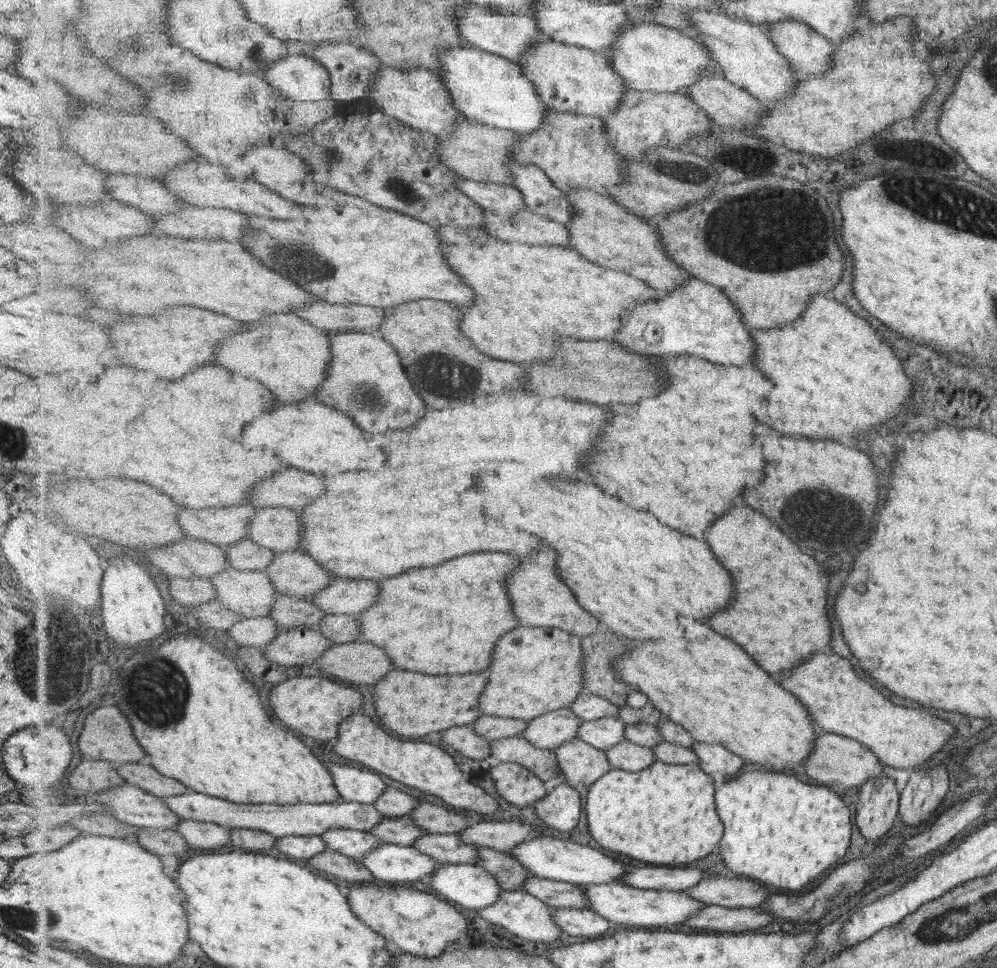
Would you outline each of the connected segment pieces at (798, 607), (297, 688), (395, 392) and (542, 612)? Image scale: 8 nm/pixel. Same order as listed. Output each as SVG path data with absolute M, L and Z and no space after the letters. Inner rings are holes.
M739 506L729 512L729 516L723 516L705 532L707 542L711 544L713 552L717 552L717 558L721 564L727 564L729 572L733 572L733 578L737 580L737 604L725 612L719 612L711 624L717 632L733 638L739 642L767 672L787 672L799 664L805 662L805 658L819 652L823 646L831 646L831 612L829 612L829 576L825 572L825 566L819 564L813 556L805 554L769 516L743 506L743 512Z
M327 676L293 677L282 682L277 692L271 692L273 712L287 722L295 732L313 736L317 740L333 740L340 734L341 723L349 718L363 704L363 694L355 688L341 686L341 683Z
M339 333L333 338L332 335L331 367L328 369L327 379L319 390L319 398L329 404L349 404L357 406L357 410L367 410L367 412L393 412L393 422L397 420L399 428L413 426L417 420L421 420L430 410L425 399L417 392L413 386L413 380L405 366L401 364L401 356L397 352L395 345L389 344L384 338L377 338L371 333ZM367 396L375 396L381 400L367 402Z
M543 548L541 552L531 553L531 556L525 560L525 564L521 566L521 570L515 576L508 578L508 588L515 604L517 618L521 620L521 624L529 624L535 628L571 626L571 628L579 628L575 634L591 636L597 632L599 622L593 614L581 608L573 589L559 576L557 562L559 562L559 554L553 548Z

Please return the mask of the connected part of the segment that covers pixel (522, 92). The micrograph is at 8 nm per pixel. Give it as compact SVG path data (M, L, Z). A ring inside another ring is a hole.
M471 45L446 48L440 59L442 60L442 72L439 76L446 84L446 90L450 92L456 107L464 114L465 118L495 128L515 131L519 135L536 132L544 126L546 110L551 108L540 95L536 84L524 75L519 63Z

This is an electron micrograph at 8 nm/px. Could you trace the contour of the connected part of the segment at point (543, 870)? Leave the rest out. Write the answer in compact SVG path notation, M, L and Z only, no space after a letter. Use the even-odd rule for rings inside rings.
M535 838L519 844L511 854L521 861L521 865L531 869L535 877L558 880L559 882L571 882L579 885L590 884L611 884L623 883L622 878L629 868L625 862L618 862L589 846L577 844L577 842L567 842L567 840L555 840L555 838Z

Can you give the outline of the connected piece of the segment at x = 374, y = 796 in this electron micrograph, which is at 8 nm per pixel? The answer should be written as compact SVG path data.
M327 762L326 766L332 772L341 800L347 802L374 803L389 786L379 772L366 772L337 762Z

